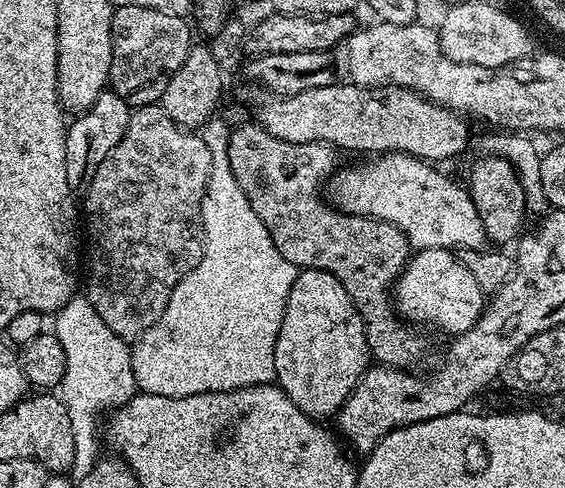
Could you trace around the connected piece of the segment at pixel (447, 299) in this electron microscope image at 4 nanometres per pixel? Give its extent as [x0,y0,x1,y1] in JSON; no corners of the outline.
[393,249,485,335]

